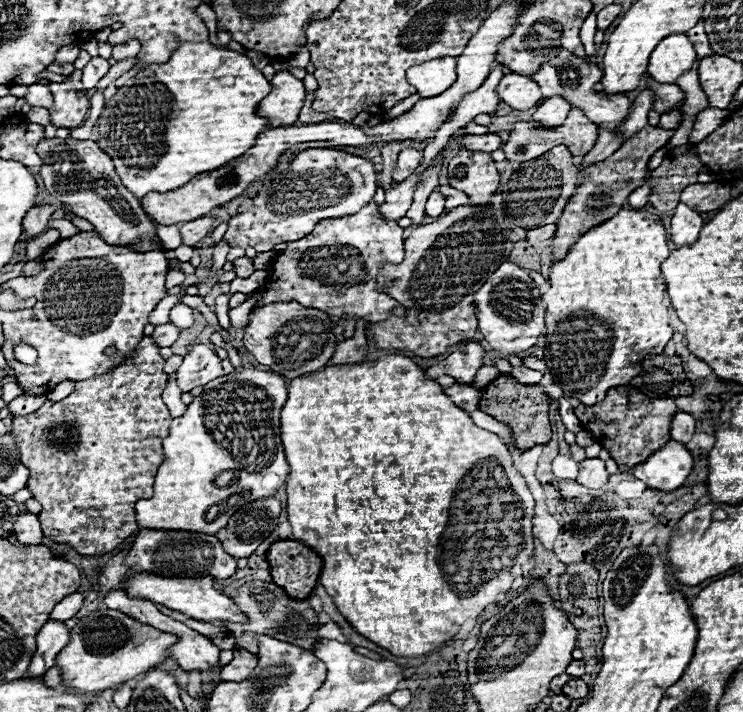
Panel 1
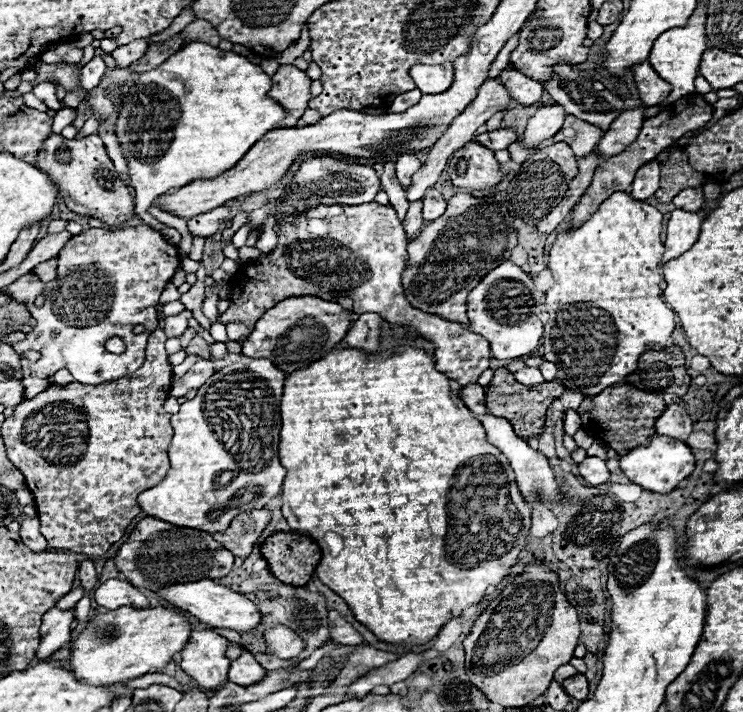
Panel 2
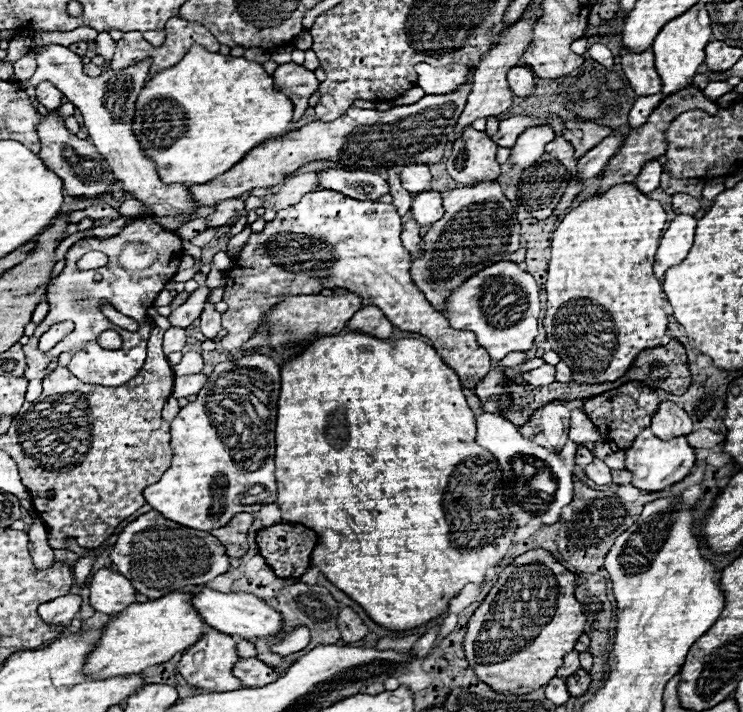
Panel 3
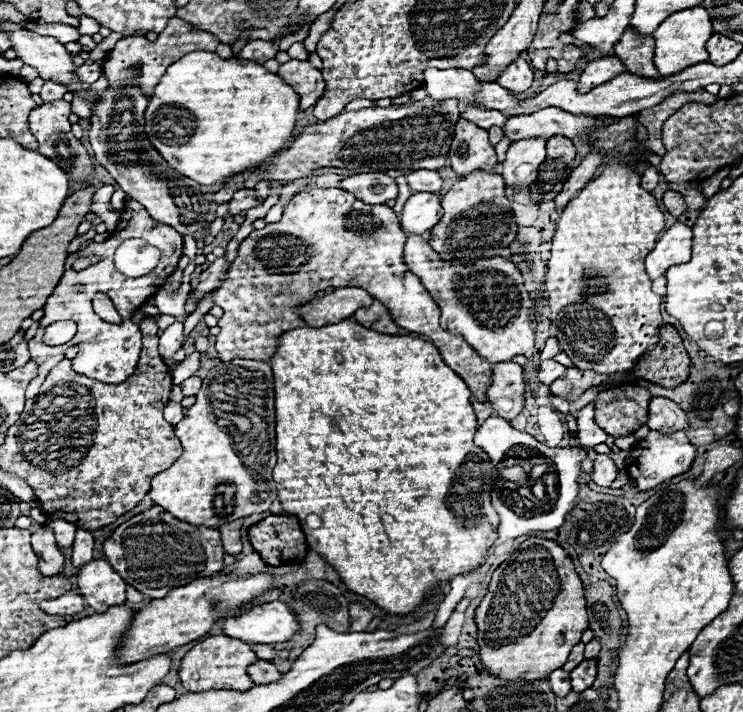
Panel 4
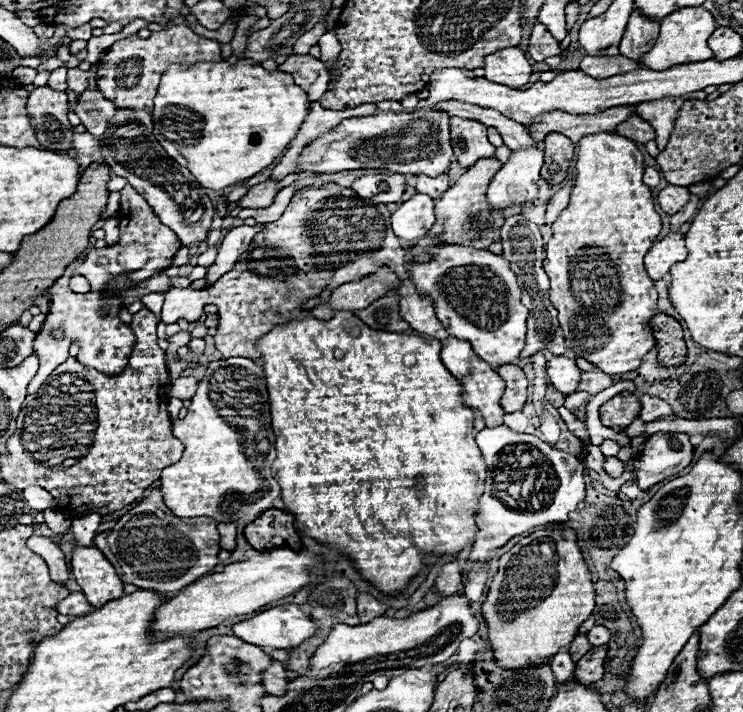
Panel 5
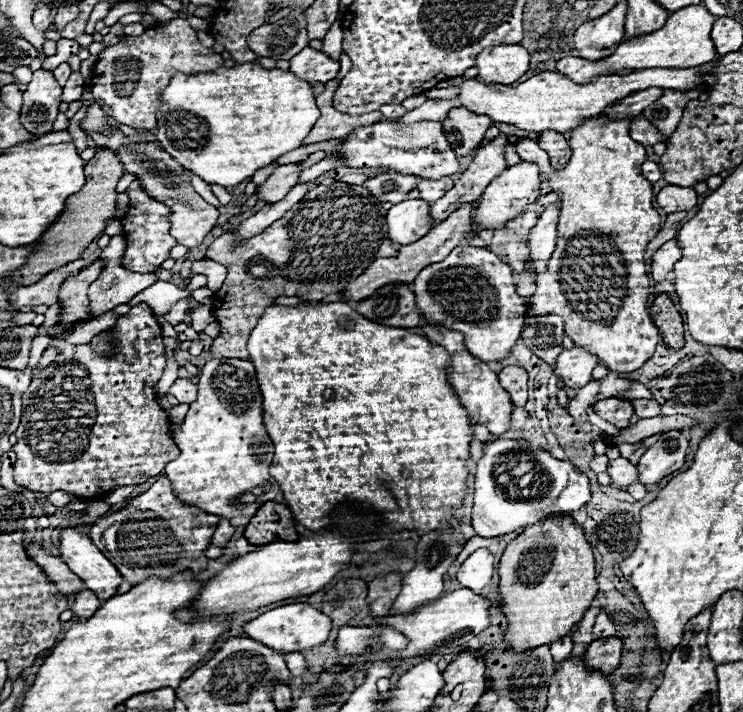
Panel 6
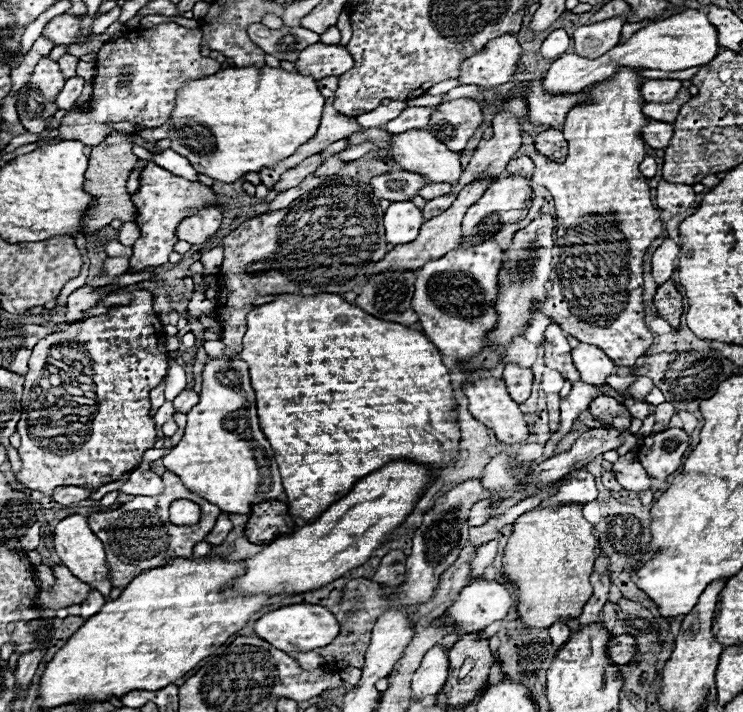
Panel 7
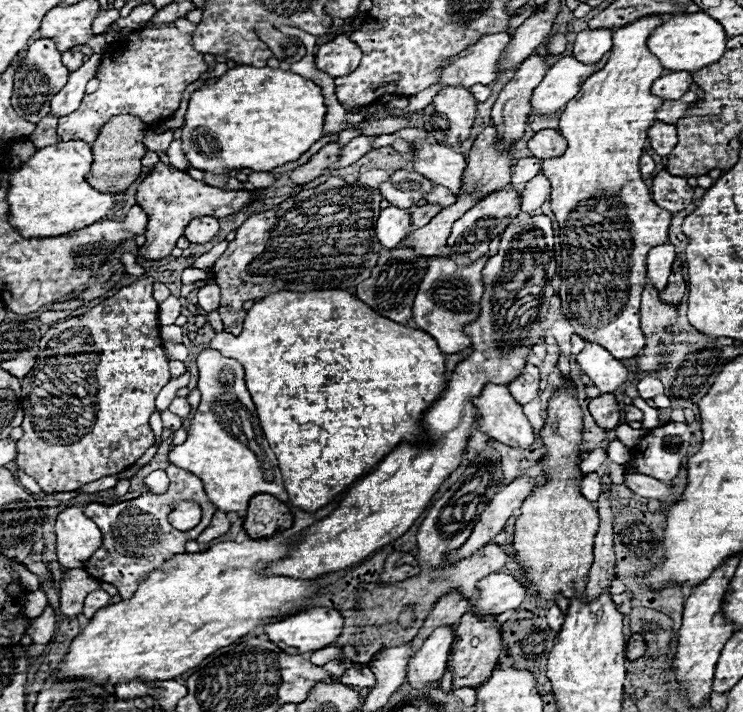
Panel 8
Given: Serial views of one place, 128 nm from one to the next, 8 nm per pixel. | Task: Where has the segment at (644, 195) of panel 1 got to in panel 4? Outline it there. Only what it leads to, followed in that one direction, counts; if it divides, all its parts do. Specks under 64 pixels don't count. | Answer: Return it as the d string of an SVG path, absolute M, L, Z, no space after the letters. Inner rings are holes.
M648 166L646 172L642 174L642 188L646 188L646 190L654 190L658 182L660 182L660 172L658 172L658 168Z

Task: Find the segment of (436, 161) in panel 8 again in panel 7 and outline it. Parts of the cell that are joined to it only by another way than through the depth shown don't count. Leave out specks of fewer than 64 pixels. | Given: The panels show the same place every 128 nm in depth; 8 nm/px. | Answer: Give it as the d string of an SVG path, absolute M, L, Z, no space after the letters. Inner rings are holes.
M412 130L412 132L402 132L400 136L392 136L392 142L390 142L390 148L386 148L386 154L394 158L402 166L402 170L412 170L416 174L422 174L430 182L454 184L460 180L460 174L462 174L460 154L448 150L428 130Z

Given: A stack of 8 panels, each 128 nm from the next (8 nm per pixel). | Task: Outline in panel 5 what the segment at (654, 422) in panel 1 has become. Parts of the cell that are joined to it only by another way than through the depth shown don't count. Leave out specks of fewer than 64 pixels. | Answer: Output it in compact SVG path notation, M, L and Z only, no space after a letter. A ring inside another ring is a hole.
M622 392L600 408L600 418L604 426L622 432L626 430L626 426L630 426L630 422L638 416L638 412L640 412L638 396L630 392Z

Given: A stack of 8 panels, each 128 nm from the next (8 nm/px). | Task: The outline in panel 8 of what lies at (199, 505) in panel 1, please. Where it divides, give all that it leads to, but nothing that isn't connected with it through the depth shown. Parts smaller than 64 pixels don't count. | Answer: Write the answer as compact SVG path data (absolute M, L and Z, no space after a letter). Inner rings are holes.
M206 348L198 354L198 370L202 400L186 442L168 454L170 464L200 476L210 504L222 512L246 510L250 498L256 494L280 496L284 492L282 474L246 390L244 368L236 360L224 358L218 350Z

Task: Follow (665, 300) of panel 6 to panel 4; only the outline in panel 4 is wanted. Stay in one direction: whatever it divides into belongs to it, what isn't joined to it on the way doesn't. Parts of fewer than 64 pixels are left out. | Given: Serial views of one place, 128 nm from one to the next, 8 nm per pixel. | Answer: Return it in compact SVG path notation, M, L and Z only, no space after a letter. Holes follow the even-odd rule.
M664 324L660 326L660 342L656 344L656 348L652 352L646 352L636 362L636 368L632 368L632 372L624 376L620 382L626 382L626 378L636 376L656 382L664 388L674 388L676 384L688 378L688 370L690 358L684 350L678 330L670 324Z

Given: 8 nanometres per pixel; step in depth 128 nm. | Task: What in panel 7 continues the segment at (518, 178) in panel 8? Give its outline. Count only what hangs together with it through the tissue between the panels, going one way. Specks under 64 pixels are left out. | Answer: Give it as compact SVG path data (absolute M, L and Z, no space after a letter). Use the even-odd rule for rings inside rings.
M528 156L514 158L514 160L506 166L506 172L508 172L508 174L520 174L520 176L526 176L526 178L530 180L532 174L534 174L534 162L532 162Z

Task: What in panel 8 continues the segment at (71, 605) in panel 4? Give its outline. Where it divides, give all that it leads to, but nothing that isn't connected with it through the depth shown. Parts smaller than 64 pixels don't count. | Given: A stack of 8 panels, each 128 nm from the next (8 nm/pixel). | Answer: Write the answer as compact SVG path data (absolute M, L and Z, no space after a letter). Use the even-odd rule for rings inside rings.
M96 590L96 592L90 592L86 596L86 602L84 602L84 616L86 618L92 618L98 610L106 608L110 604L110 594L106 594L104 590Z

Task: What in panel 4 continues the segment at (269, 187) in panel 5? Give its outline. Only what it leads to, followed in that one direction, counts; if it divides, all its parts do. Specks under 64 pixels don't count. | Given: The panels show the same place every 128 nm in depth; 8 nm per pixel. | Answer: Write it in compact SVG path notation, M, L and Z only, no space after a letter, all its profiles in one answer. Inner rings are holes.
M244 188L244 190L238 190L238 192L234 194L234 198L230 200L228 214L236 216L236 214L240 214L240 212L246 212L246 210L258 206L258 204L260 204L260 200L254 196L254 190L252 190L252 188Z

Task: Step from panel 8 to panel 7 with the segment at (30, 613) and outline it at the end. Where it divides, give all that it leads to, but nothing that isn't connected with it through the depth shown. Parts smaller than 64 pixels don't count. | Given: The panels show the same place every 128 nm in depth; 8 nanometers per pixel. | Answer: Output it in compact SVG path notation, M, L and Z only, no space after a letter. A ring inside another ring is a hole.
M56 566L52 570L56 576L56 584L52 590L44 590L38 594L36 608L40 608L40 610L68 608L74 604L82 604L86 600L88 592L92 592L92 586L78 580L76 576L72 576L72 572L68 572L68 568Z

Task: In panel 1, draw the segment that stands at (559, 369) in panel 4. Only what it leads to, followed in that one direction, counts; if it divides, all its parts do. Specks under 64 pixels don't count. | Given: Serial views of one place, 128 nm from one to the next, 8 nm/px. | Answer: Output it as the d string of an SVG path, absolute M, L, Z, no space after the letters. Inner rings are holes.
M526 366L512 368L510 374L512 374L520 384L540 384L540 380L542 380L542 372L530 370L530 368L526 368Z

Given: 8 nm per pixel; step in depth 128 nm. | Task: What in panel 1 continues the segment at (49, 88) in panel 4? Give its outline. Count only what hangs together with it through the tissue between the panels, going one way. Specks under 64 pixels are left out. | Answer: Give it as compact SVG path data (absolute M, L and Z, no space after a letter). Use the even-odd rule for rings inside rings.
M30 84L28 86L28 94L24 96L32 106L42 106L42 108L52 108L54 100L52 100L52 92L48 90L48 86L44 84Z

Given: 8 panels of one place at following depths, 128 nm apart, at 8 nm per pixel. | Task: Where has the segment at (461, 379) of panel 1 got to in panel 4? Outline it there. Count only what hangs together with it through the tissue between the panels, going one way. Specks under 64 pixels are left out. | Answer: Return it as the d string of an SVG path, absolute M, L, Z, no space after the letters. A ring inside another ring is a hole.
M312 188L296 194L290 204L284 208L282 220L276 224L266 224L262 230L252 230L252 234L240 244L238 256L228 270L228 278L222 282L218 290L204 294L204 298L212 298L212 302L224 308L224 316L218 320L220 334L216 336L215 348L220 360L234 358L250 358L250 360L270 360L276 352L280 332L288 332L292 328L306 326L300 318L298 308L312 300L316 292L324 288L342 288L346 284L358 284L368 290L376 300L388 304L392 318L406 330L428 336L440 350L444 362L464 378L472 396L478 402L488 402L486 390L492 382L492 366L484 362L480 354L474 352L472 346L464 342L462 336L452 336L450 332L440 328L440 308L430 298L426 288L422 286L418 276L412 276L404 264L404 244L406 236L396 228L396 214L386 204L366 204L356 200L350 192L342 188Z

